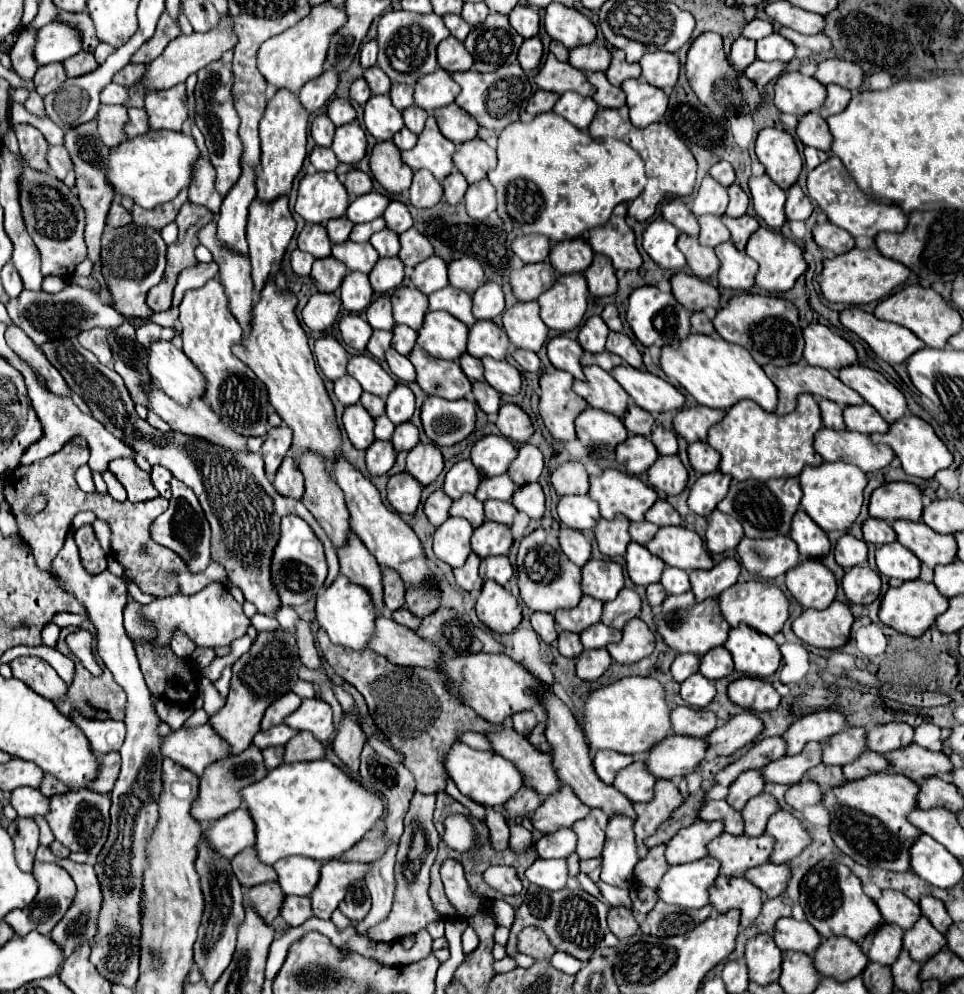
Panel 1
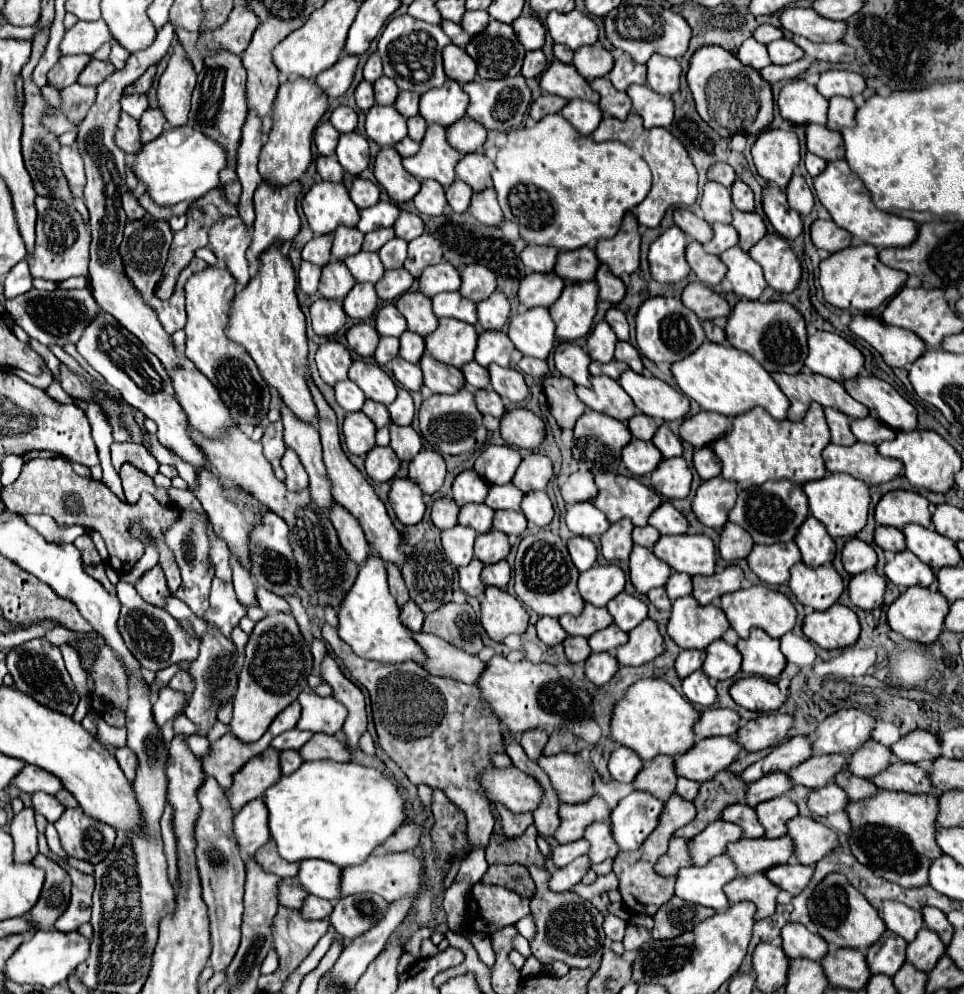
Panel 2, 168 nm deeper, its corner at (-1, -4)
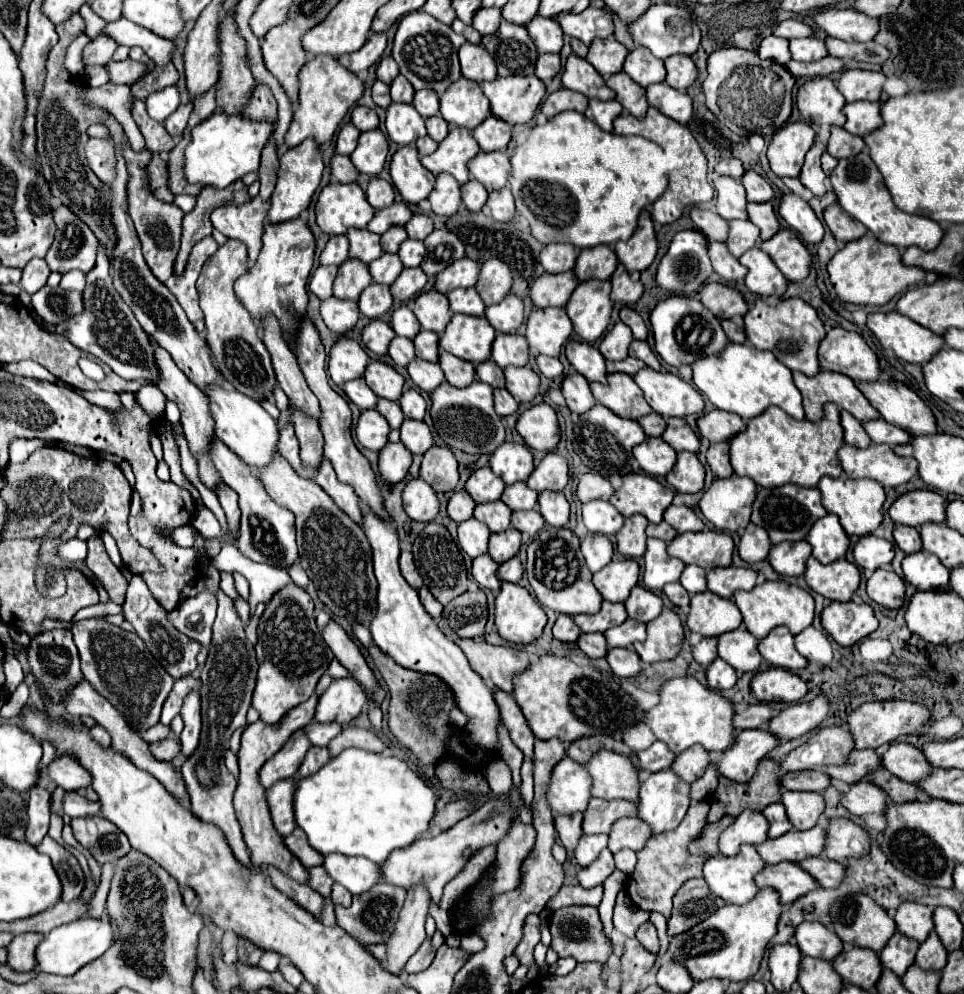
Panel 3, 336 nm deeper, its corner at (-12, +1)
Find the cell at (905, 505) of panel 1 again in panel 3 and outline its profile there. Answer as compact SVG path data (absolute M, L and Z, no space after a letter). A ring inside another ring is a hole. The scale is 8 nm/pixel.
M914 490L902 494L890 508L890 518L904 526L922 526L926 522L944 522L944 498L934 490Z

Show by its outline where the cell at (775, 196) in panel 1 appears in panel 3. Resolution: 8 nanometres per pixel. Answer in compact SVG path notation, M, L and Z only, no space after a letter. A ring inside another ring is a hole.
M786 194L780 202L780 216L790 224L792 230L796 230L804 242L808 244L820 244L824 236L824 226L816 218L814 210L806 200L802 200L796 194Z

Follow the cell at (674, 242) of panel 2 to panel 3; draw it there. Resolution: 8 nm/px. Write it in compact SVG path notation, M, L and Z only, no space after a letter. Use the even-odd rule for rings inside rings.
M682 230L672 238L668 252L662 256L662 260L658 264L656 284L662 290L674 292L674 294L692 294L692 292L698 292L708 282L712 272L714 272L714 268L712 268L710 258L708 258L706 236L700 234L698 230Z

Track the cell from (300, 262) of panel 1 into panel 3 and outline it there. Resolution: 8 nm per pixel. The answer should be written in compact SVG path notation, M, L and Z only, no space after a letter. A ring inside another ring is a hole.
M318 266L310 280L310 292L316 294L320 300L326 300L332 296L332 282L338 274L336 266Z

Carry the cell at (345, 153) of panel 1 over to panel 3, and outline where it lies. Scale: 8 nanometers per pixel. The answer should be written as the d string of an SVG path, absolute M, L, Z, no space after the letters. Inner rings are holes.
M380 130L362 132L356 150L352 152L352 162L362 174L378 176L384 168L388 154L388 140Z

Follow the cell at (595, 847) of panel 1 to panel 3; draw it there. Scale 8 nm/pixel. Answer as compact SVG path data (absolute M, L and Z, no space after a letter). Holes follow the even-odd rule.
M620 818L612 826L608 848L612 852L618 852L622 848L630 848L630 850L636 852L636 850L644 848L644 844L650 838L652 838L652 830L648 828L648 824L644 824L644 820L640 820L640 818Z

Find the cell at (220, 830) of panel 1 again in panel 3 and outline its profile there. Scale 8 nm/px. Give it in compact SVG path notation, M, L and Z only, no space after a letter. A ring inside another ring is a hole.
M296 776L280 780L268 788L268 806L272 820L282 836L292 834L296 828L296 818L292 816L292 784L296 784Z

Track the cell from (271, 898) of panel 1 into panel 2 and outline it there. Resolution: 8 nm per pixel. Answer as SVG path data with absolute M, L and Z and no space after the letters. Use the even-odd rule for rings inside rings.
M295 877L293 879L283 879L279 883L279 895L277 895L277 899L279 899L279 905L285 905L287 909L299 909L301 903L303 903L303 899L305 899L305 895L307 893L299 887L299 883L295 881Z

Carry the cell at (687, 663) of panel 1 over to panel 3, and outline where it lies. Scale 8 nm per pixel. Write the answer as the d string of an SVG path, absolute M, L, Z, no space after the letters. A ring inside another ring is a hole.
M702 638L696 646L694 646L694 650L692 650L692 654L694 654L694 658L696 658L696 662L702 666L702 668L708 668L716 658L718 658L718 640L716 638Z

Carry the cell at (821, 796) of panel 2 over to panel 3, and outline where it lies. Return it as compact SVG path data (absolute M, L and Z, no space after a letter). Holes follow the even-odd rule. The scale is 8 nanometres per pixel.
M856 782L848 788L846 796L842 796L842 806L848 808L856 816L864 814L884 814L890 804L888 794L872 782Z

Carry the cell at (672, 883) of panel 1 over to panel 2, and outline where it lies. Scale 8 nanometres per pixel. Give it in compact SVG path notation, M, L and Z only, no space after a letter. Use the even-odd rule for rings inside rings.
M727 855L713 857L705 867L685 867L677 873L675 895L695 905L723 911L729 907L723 885L737 877L735 865Z

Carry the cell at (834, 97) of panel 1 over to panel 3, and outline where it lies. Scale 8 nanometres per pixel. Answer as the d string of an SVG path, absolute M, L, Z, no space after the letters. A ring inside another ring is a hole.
M852 102L844 106L846 114L846 124L844 130L858 134L858 136L868 136L874 132L878 126L882 126L882 116L880 116L880 102Z

